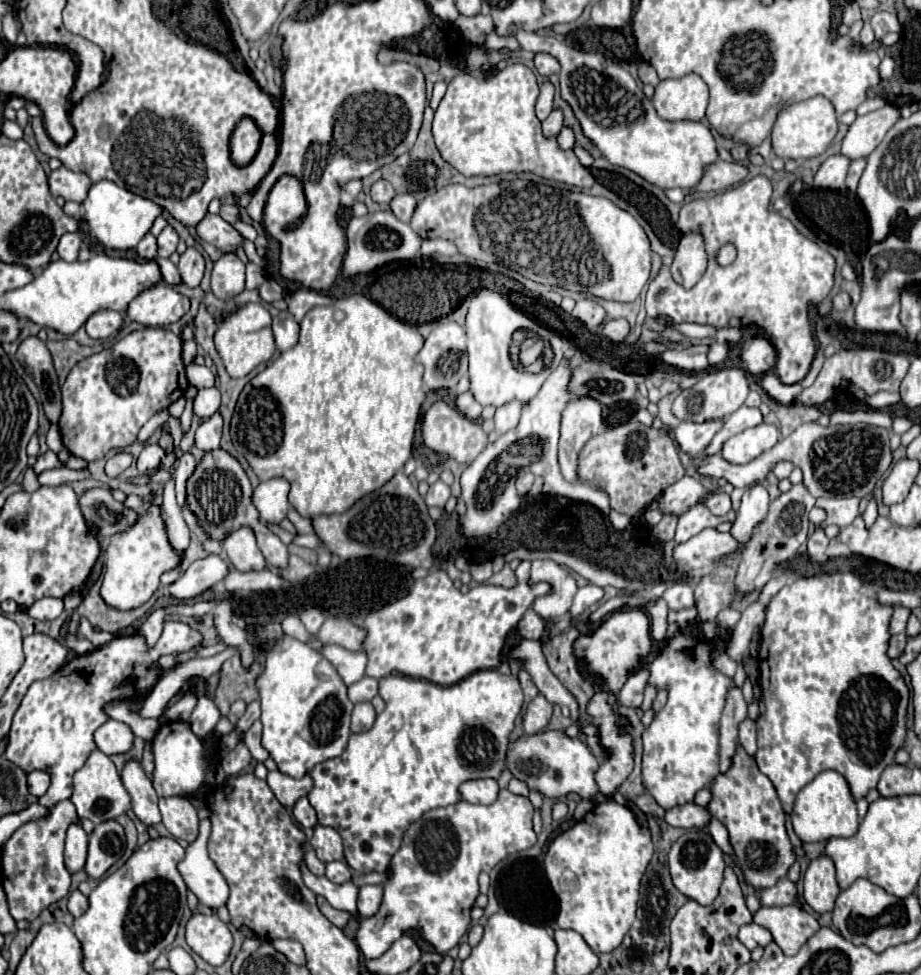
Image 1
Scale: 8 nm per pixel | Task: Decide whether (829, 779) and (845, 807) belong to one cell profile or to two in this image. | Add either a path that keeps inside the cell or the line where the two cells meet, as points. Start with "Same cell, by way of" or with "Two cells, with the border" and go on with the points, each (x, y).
Same cell, by way of (845, 801)

